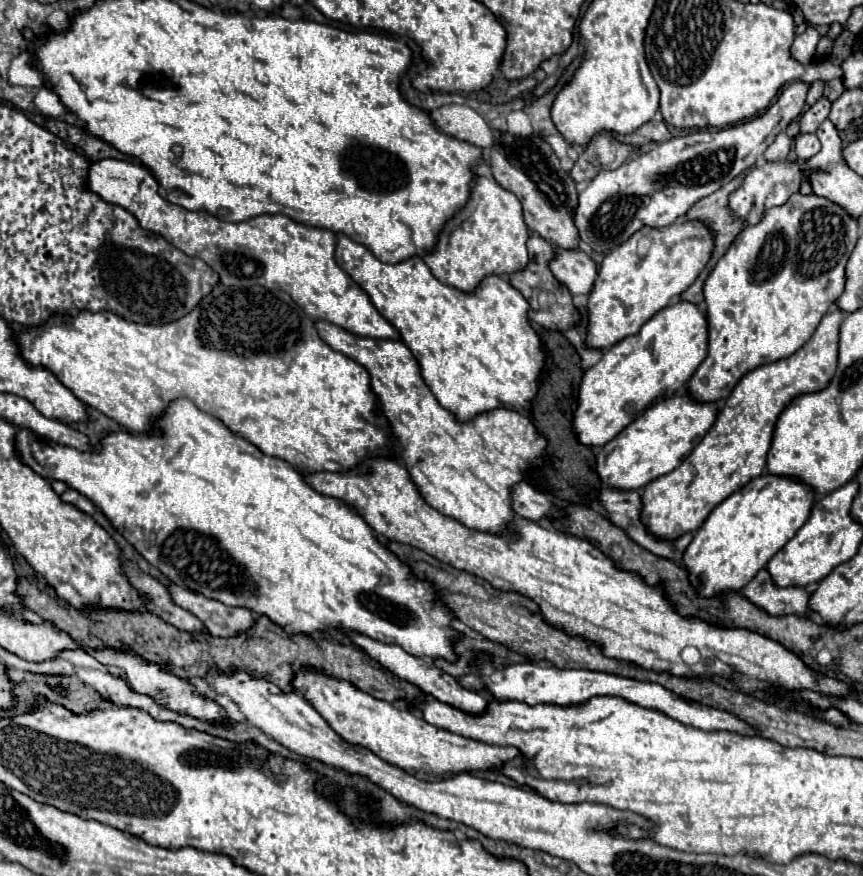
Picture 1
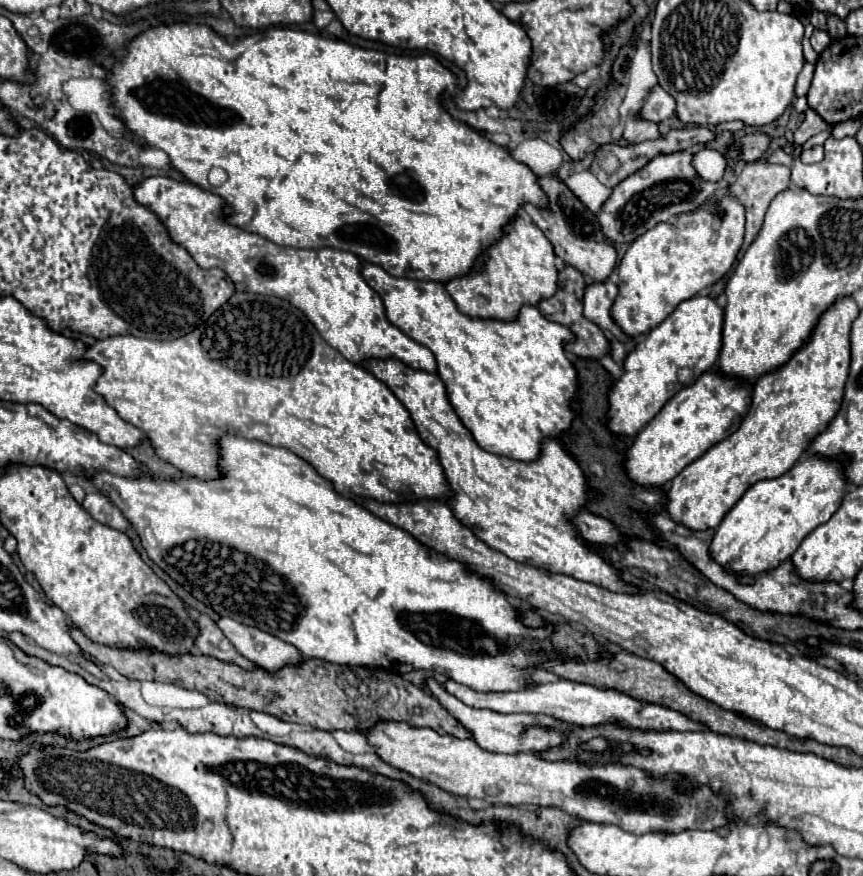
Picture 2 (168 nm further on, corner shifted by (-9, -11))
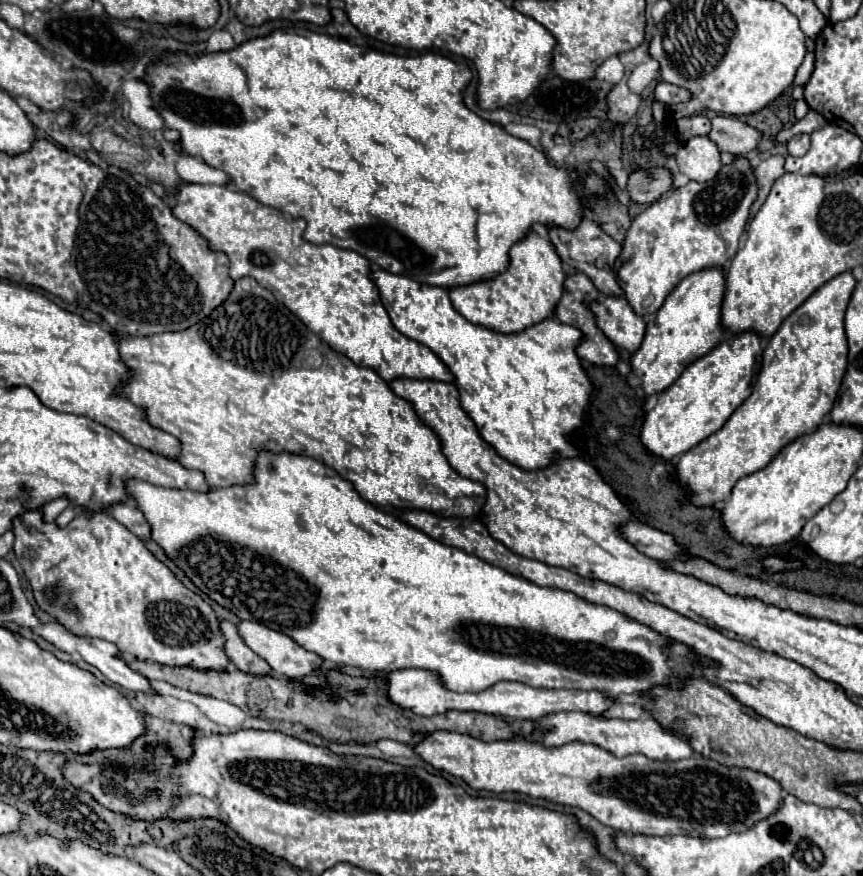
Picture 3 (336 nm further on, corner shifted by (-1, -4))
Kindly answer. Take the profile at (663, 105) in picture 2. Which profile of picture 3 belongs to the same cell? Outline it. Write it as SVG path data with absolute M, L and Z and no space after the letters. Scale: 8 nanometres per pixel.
M659 82L653 92L653 100L661 102L661 104L677 104L677 102L689 100L689 92L679 86L667 84L667 82Z

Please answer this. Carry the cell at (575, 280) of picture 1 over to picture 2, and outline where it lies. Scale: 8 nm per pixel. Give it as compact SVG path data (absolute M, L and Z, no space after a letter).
M609 279L605 283L593 283L585 289L585 299L583 299L583 315L585 319L597 323L601 329L611 331L613 337L621 343L629 343L631 337L621 331L621 327L613 321L611 317L611 307L617 297L617 285L613 285Z

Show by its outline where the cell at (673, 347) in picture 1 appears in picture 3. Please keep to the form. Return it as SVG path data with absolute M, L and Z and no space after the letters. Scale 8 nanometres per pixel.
M719 268L701 270L687 276L665 300L653 320L647 322L643 344L631 356L631 370L641 378L645 396L663 392L681 376L687 364L713 350L721 336L721 302L725 292L723 272Z

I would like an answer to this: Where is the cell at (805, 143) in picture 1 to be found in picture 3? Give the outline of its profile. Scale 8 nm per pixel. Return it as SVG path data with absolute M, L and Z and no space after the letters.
M799 134L795 138L791 138L787 142L787 148L789 148L789 154L791 156L805 156L807 150L811 146L811 140L809 140L809 134Z

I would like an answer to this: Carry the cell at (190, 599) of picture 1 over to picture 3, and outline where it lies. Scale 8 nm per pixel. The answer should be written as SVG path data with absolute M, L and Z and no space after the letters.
M243 620L237 624L237 630L243 642L255 654L259 654L273 668L277 676L303 678L317 670L313 668L313 662L321 662L317 654L307 652L289 636L281 632L273 632L271 628L265 628L263 624Z

